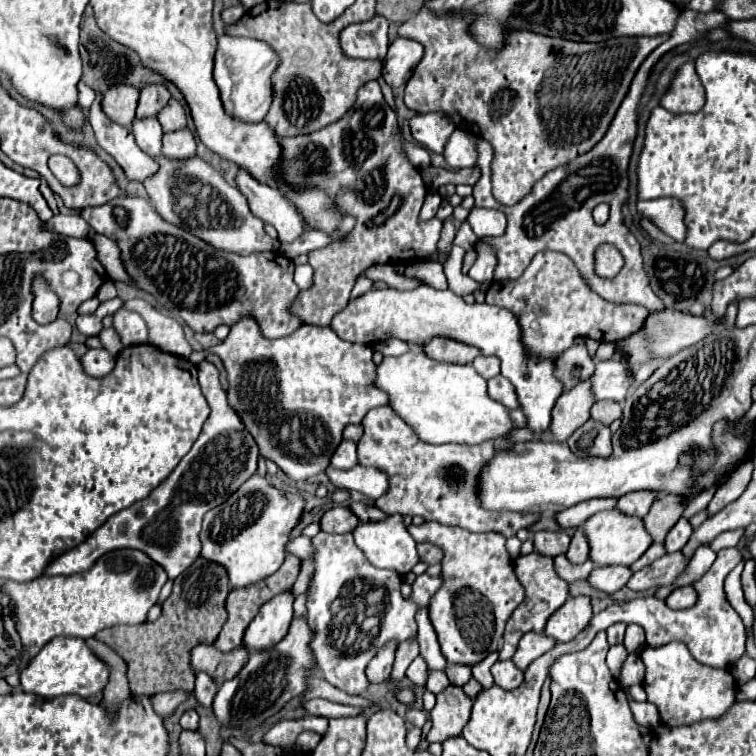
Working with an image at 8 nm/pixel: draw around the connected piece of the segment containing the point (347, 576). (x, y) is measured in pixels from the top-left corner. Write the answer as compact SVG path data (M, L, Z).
M319 532L311 538L313 544L313 576L307 596L307 622L313 630L309 648L313 650L317 672L335 688L359 696L369 688L365 668L371 658L387 642L407 642L417 636L415 614L429 604L433 592L441 586L441 578L427 574L417 576L411 596L403 598L399 592L401 576L393 570L379 570L369 564L363 552L355 546L351 534Z

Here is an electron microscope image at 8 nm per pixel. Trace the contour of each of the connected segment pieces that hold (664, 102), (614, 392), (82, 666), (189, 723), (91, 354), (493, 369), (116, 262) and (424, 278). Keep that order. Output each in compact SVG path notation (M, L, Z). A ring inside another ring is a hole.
M685 62L681 68L677 68L667 92L661 96L661 106L675 112L697 112L699 106L705 104L705 90L701 86L701 80L697 78L695 64Z
M616 359L596 363L595 371L590 377L592 390L597 401L613 400L621 403L628 390L634 385L634 375Z
M55 638L21 672L21 688L23 692L41 696L45 700L51 700L63 694L77 694L81 698L89 698L101 692L101 686L105 686L107 676L109 676L109 670L105 670L105 664L85 646L85 640Z
M187 710L181 716L181 728L183 730L199 730L199 714L195 710Z
M103 348L87 350L81 356L81 366L91 376L105 376L105 374L109 374L113 370L113 362L115 362L115 358Z
M479 356L479 358L475 358L473 368L475 368L485 380L489 380L489 378L493 378L495 374L499 374L499 364L501 364L501 360L499 360L497 356Z
M93 234L91 240L93 240L93 244L95 244L97 258L99 258L99 262L103 264L107 276L109 276L111 280L115 280L115 282L117 282L117 280L123 280L123 282L127 282L127 284L133 284L133 282L129 282L129 278L127 278L127 274L125 274L125 268L121 266L117 244L115 244L113 240L101 236L101 234Z
M413 262L405 268L405 274L415 276L423 284L429 284L437 290L447 290L447 278L439 262Z

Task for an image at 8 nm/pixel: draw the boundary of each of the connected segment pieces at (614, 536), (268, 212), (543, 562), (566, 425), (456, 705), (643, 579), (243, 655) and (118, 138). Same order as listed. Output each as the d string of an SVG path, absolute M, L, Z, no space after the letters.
M619 510L599 512L599 514L591 516L587 522L581 524L581 530L587 536L587 542L589 542L589 548L591 548L589 560L595 562L595 566L611 566L611 564L631 566L651 546L651 538L645 532L643 520L623 516Z
M245 168L237 170L237 188L243 196L247 196L253 216L275 226L275 230L279 234L277 240L281 244L293 242L295 238L299 238L303 234L301 216L299 216L297 208L279 190L275 190L267 184L263 186Z
M535 550L527 556L517 558L515 560L515 574L517 574L521 586L525 588L525 600L515 608L515 612L511 614L511 618L507 622L505 636L503 636L505 642L503 642L503 648L499 650L499 660L507 660L515 654L517 642L525 632L531 632L531 630L543 632L549 616L567 600L567 582L557 576L557 572L553 568L553 560L549 556L543 556Z
M589 380L581 384L583 386L575 386L573 390L563 392L555 402L549 436L557 442L565 442L577 428L581 428L589 420L589 408L595 400L589 390Z
M449 684L443 692L439 692L437 704L431 710L431 730L421 748L427 748L429 742L443 742L449 736L461 734L465 722L469 720L471 704L471 698L461 686Z
M683 552L675 554L665 554L663 558L655 560L653 564L645 566L643 570L635 572L627 586L631 590L649 590L649 588L659 588L659 586L673 586L675 580L687 570L691 558L685 556Z
M197 644L191 650L191 668L195 670L195 674L207 672L215 684L223 684L225 680L231 680L239 674L247 658L249 652L243 646L239 650L233 650L231 654L221 654L215 646Z
M97 94L97 100L91 106L89 122L95 130L99 146L115 158L115 162L123 168L129 182L143 184L147 178L157 174L159 170L157 160L147 156L139 146L135 146L131 130L117 126L109 118L105 118L101 110L101 94Z

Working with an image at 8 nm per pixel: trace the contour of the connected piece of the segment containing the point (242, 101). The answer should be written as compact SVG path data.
M221 36L215 52L215 84L221 94L223 108L229 116L243 122L261 122L271 104L271 74L277 68L277 54L265 42L249 38Z

